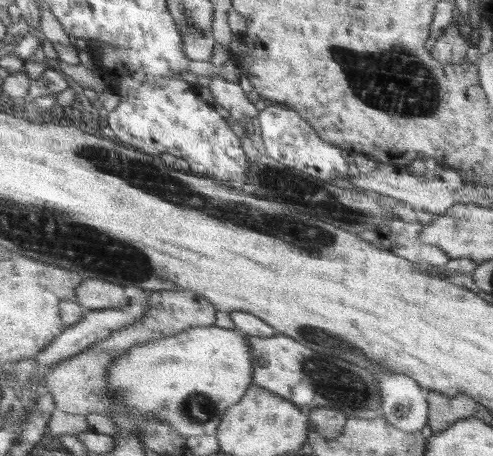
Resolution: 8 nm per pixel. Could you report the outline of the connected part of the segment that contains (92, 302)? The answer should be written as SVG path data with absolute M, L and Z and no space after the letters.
M85 280L77 288L77 301L87 310L122 308L131 303L124 286L106 280Z

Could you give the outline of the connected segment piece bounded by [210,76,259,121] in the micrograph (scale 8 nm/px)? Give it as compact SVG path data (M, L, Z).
M213 76L210 88L215 100L224 109L232 114L238 110L238 116L233 116L236 120L240 116L246 116L246 120L249 121L258 117L259 111L255 108L255 104L248 100L240 85L221 76Z

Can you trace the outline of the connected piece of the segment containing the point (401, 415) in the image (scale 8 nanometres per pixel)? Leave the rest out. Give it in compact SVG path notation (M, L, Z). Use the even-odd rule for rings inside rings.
M400 372L376 374L376 379L381 394L379 415L402 432L415 433L421 431L427 424L427 396L431 390L421 387L413 378L404 376Z

